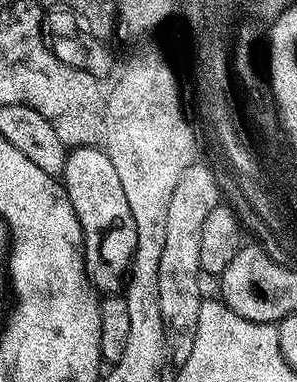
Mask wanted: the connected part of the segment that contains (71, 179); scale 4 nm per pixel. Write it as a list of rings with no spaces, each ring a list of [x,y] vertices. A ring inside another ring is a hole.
[[[104,147],[75,148],[69,152],[65,163],[63,177],[65,193],[71,198],[71,206],[75,206],[75,218],[79,218],[81,227],[81,243],[85,246],[85,272],[93,287],[101,294],[117,294],[122,291],[127,279],[129,265],[133,263],[135,246],[135,217],[131,215],[131,205],[123,195],[123,185],[119,183],[119,173],[111,163],[111,158],[105,153]]]

